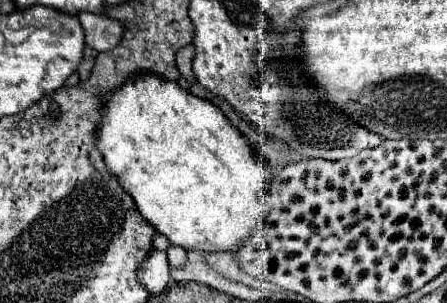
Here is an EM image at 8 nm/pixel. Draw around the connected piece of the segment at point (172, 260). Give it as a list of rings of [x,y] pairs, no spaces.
[[[169,245],[167,247],[167,261],[169,261],[169,265],[179,267],[185,261],[185,249],[177,247],[177,245]]]

